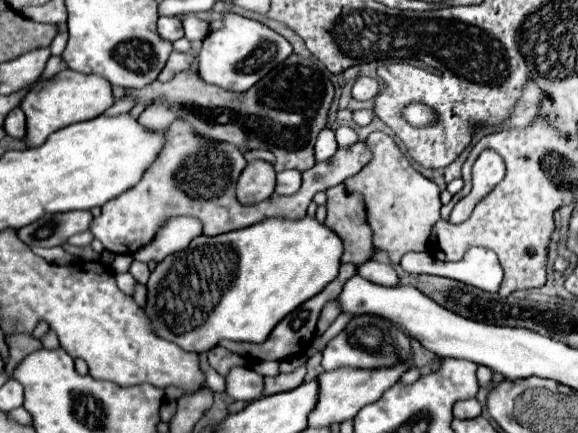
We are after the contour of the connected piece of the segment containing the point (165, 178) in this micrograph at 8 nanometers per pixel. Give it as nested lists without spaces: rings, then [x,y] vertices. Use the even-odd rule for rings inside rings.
[[[174,120],[170,124],[170,128],[166,130],[166,144],[160,150],[160,154],[156,156],[154,164],[144,172],[142,180],[134,188],[130,188],[124,194],[108,200],[108,204],[102,206],[102,214],[92,220],[90,232],[94,234],[94,238],[98,238],[104,244],[104,248],[108,252],[114,252],[114,254],[134,254],[134,252],[138,252],[142,246],[146,246],[156,236],[158,228],[162,228],[164,222],[168,222],[170,218],[174,218],[178,214],[180,216],[192,216],[192,218],[200,220],[206,236],[218,236],[218,234],[224,234],[224,232],[248,228],[248,226],[258,224],[258,222],[262,222],[266,218],[282,218],[284,216],[284,218],[290,218],[290,220],[300,220],[300,218],[306,216],[306,208],[312,202],[314,194],[324,192],[324,190],[328,190],[328,188],[344,182],[348,176],[360,172],[360,168],[368,160],[370,160],[370,150],[364,146],[364,142],[356,142],[348,150],[338,150],[330,160],[320,162],[312,170],[304,172],[302,188],[294,196],[280,196],[280,202],[264,202],[264,204],[256,204],[256,206],[248,206],[246,208],[246,206],[242,206],[236,200],[236,194],[234,194],[238,174],[246,168],[246,160],[244,160],[242,152],[238,152],[238,148],[234,148],[232,144],[204,140],[204,138],[196,136],[188,124],[184,124],[182,120]]]

